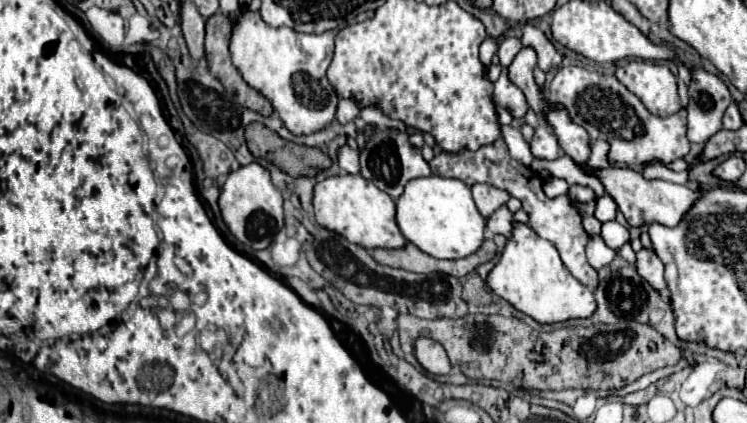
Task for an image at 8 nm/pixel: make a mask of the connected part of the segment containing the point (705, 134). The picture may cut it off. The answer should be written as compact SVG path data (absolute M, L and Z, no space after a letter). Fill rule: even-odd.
M693 69L687 105L689 141L705 143L709 137L713 137L723 127L721 119L731 101L731 93L719 77L707 73L705 69Z

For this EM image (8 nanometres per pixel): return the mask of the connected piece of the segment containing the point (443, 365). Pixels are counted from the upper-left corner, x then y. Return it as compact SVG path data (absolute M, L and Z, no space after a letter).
M419 337L415 341L415 357L419 359L421 367L433 375L447 375L451 371L451 363L443 345L429 337Z

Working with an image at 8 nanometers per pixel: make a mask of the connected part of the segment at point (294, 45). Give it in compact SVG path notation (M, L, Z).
M247 7L241 9L233 25L229 43L233 65L253 89L271 101L275 113L293 135L315 133L335 119L339 97L325 75L333 59L335 35L337 31L307 35L289 27L269 27L259 11L249 11Z

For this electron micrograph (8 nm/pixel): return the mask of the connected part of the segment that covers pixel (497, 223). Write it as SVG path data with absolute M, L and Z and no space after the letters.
M503 205L503 207L499 207L489 219L487 219L487 229L491 231L491 233L501 233L501 235L505 235L505 237L509 237L511 235L511 219L513 219L513 213Z

